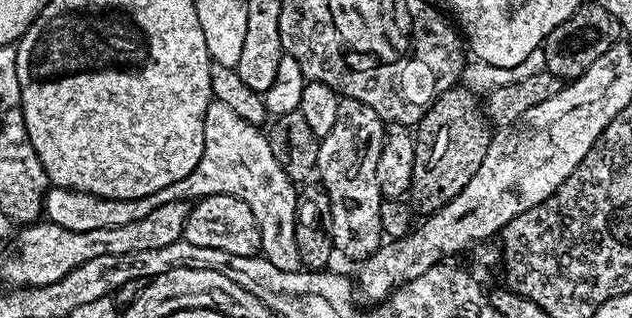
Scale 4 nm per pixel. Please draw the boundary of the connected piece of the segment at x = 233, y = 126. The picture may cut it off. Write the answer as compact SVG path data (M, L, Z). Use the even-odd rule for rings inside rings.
M212 99L203 122L203 138L203 158L199 158L199 166L195 166L195 170L191 170L187 178L155 194L134 200L108 200L74 188L50 187L45 194L44 219L48 223L63 226L63 230L103 230L111 226L127 226L127 222L145 220L147 214L157 211L164 204L193 202L209 195L233 195L245 203L259 226L260 255L279 270L298 271L302 267L299 250L295 246L299 192L293 189L296 188L294 181L289 179L283 166L275 162L268 135L258 125L243 122L243 118L223 106L223 102Z

